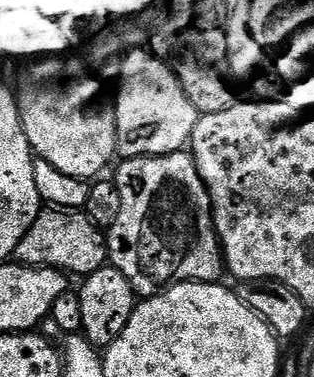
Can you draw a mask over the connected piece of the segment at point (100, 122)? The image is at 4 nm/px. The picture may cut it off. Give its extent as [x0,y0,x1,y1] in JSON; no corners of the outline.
[17,57,116,181]

